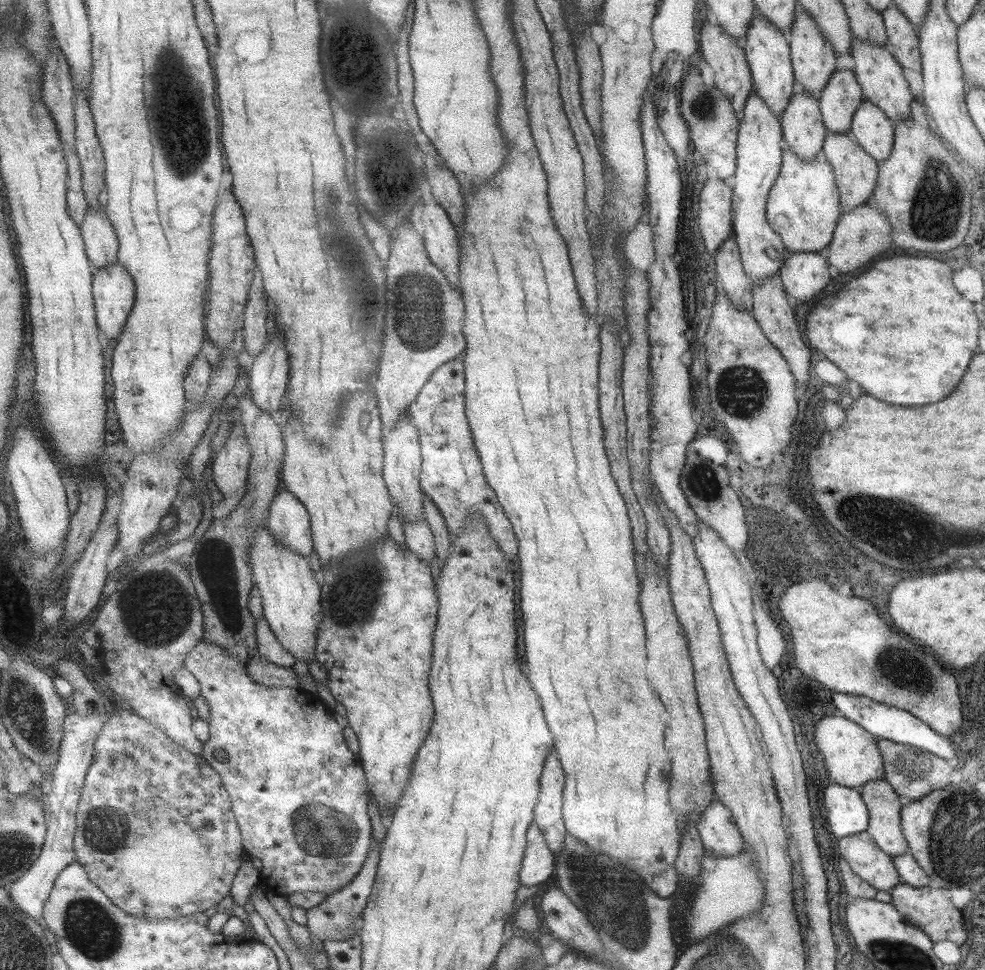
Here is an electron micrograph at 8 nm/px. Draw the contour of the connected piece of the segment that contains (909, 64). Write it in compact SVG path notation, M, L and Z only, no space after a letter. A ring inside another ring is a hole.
M895 4L882 13L882 16L888 36L885 48L894 54L894 58L902 68L920 72L922 70L921 50L914 24Z

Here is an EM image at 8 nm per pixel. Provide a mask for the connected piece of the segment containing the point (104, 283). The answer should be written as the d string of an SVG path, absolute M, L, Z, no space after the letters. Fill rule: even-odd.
M118 263L98 270L95 298L105 340L121 338L138 300L138 285L128 267Z

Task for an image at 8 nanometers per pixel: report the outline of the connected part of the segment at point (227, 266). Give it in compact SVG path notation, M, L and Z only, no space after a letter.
M234 189L228 190L220 203L216 216L214 217L214 236L213 236L213 253L211 255L211 278L212 287L210 290L210 312L207 316L207 332L214 345L222 350L232 348L232 344L238 335L243 334L243 319L250 302L250 292L254 286L254 276L256 276L256 250L252 244L252 236L248 232L248 219L244 212L242 203L238 201Z

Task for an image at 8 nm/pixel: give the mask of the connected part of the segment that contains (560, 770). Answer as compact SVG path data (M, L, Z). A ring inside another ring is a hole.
M558 750L548 756L542 778L542 794L537 806L538 822L555 853L564 851L569 830L565 819L567 772Z

